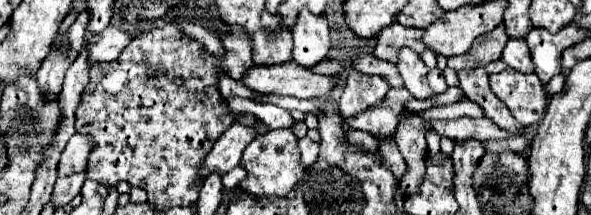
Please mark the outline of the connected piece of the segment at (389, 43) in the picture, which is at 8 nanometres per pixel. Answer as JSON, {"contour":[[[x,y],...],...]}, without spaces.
{"contour":[[[395,22],[393,26],[389,26],[387,30],[383,30],[377,36],[373,56],[379,58],[379,60],[387,60],[387,62],[397,64],[397,56],[399,56],[401,48],[407,46],[407,48],[415,50],[417,54],[421,54],[425,50],[421,36],[423,36],[423,30],[407,28],[407,26],[401,26],[399,22]]]}

